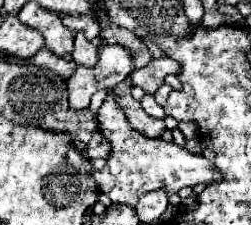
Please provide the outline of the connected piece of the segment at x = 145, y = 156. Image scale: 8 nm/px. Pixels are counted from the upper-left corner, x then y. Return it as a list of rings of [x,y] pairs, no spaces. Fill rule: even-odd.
[[[113,95],[103,101],[97,113],[97,121],[99,131],[111,143],[111,155],[105,159],[105,167],[101,171],[91,173],[97,181],[99,191],[105,193],[113,203],[137,205],[139,197],[147,191],[165,189],[167,195],[173,195],[185,185],[195,187],[197,183],[213,183],[219,179],[219,171],[215,169],[215,165],[203,155],[193,155],[177,143],[167,143],[163,139],[147,139],[145,135],[133,131],[125,115],[119,111]]]

